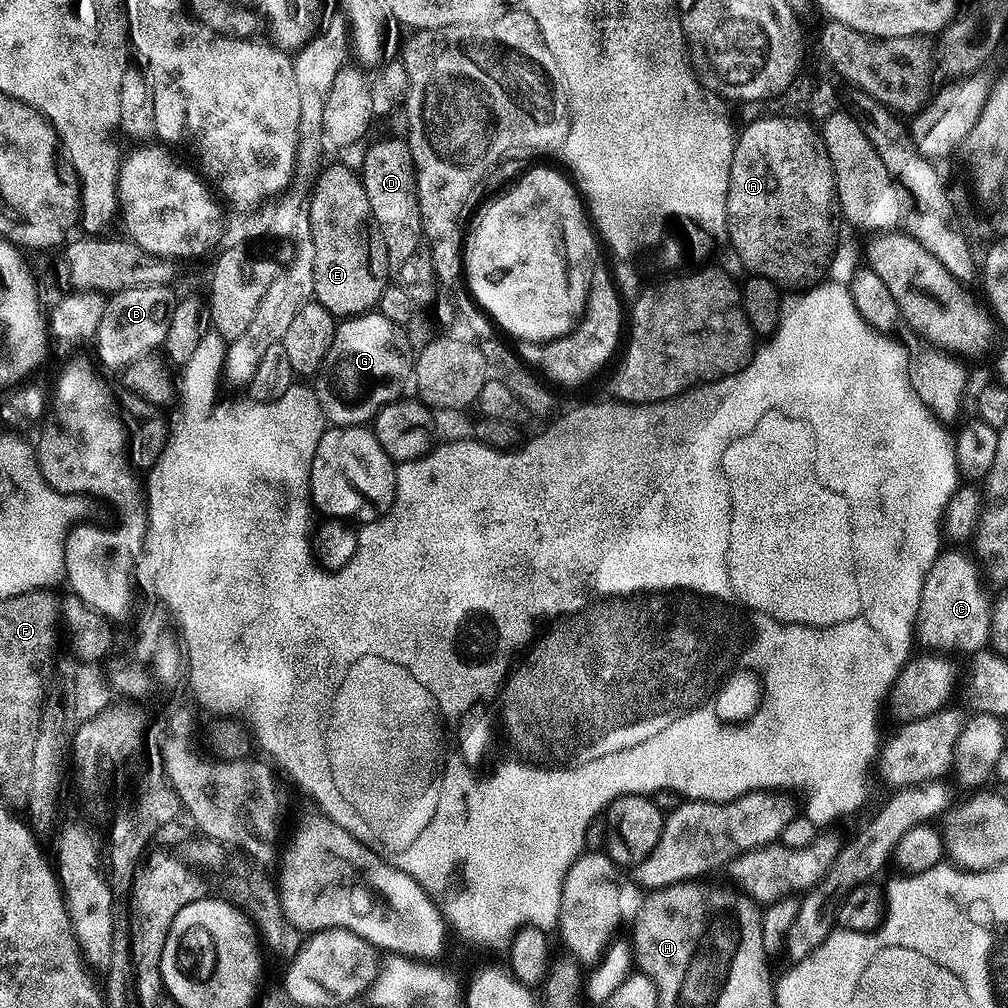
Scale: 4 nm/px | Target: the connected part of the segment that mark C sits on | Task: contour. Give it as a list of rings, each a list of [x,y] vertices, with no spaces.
[[[941,551],[926,574],[926,582],[922,582],[915,639],[928,647],[925,649],[940,654],[975,654],[989,647],[992,600],[984,589],[981,565],[969,556],[964,552]]]

